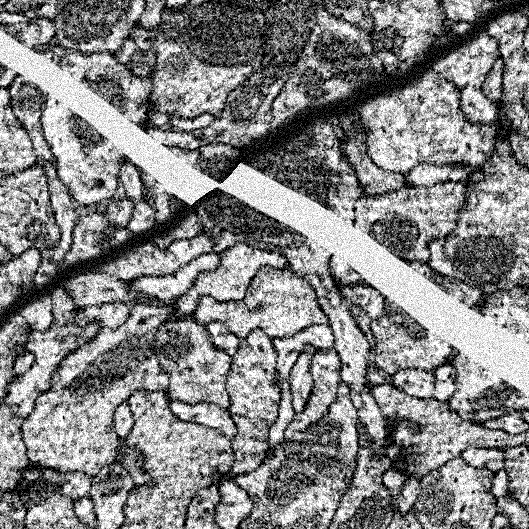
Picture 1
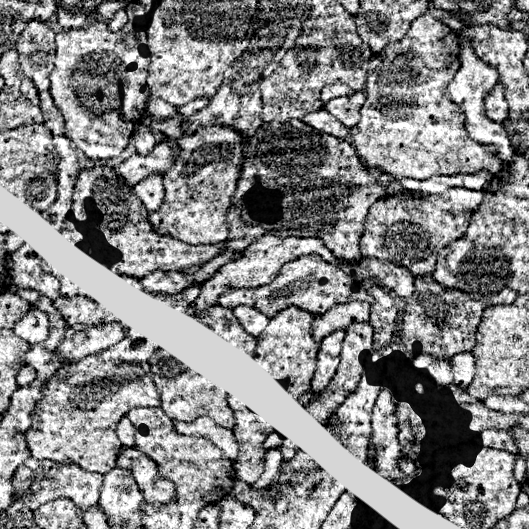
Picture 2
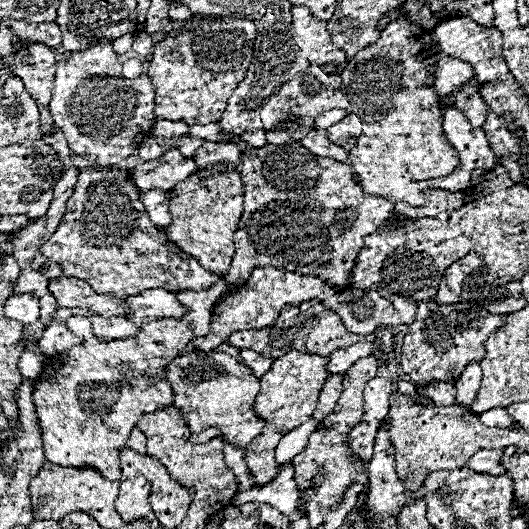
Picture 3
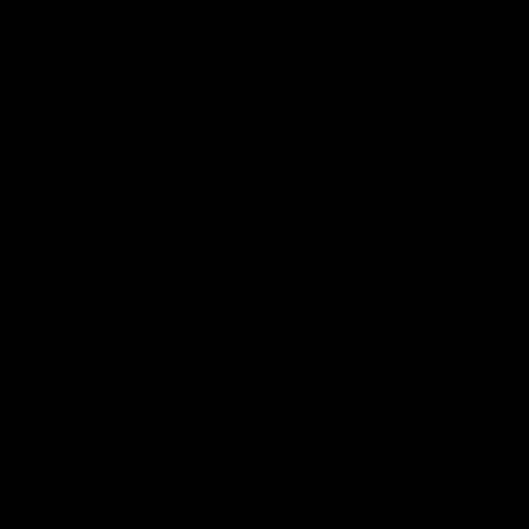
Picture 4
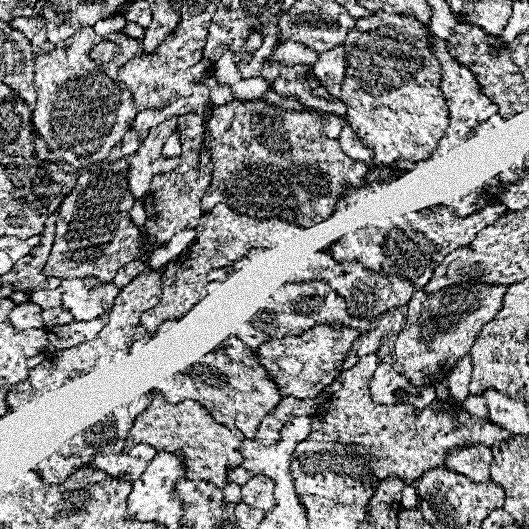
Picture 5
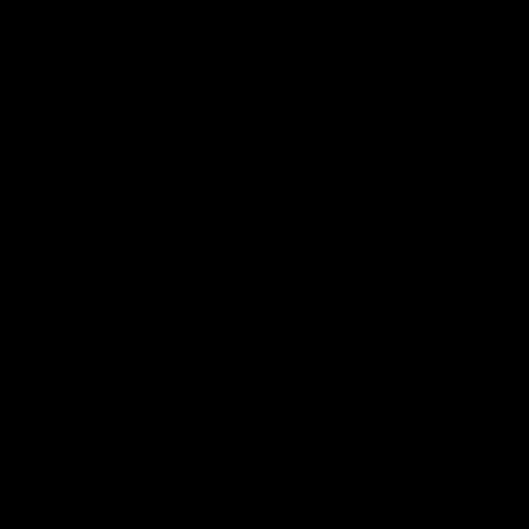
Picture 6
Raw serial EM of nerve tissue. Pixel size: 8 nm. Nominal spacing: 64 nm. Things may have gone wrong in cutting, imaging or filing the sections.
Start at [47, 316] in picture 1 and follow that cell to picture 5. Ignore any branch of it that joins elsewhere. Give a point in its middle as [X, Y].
[26, 316]

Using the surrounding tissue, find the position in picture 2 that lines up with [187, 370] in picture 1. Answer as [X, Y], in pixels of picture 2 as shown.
[182, 391]

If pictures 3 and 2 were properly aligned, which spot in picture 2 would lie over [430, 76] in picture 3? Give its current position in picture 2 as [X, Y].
[452, 76]

